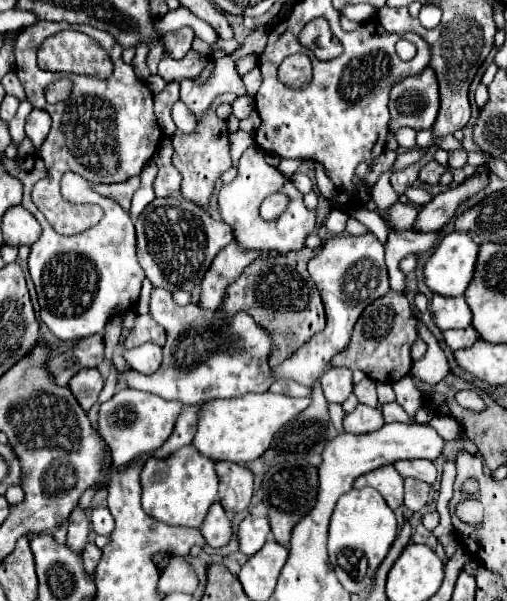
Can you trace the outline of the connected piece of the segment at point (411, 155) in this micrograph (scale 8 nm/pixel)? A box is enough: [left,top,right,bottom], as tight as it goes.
[393,148,425,170]

